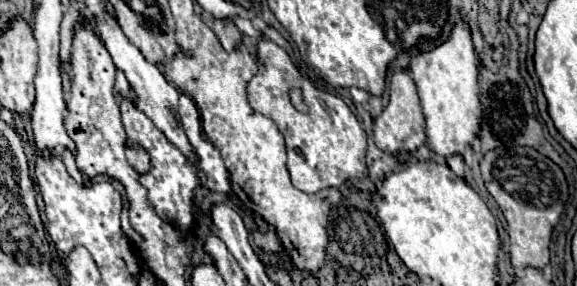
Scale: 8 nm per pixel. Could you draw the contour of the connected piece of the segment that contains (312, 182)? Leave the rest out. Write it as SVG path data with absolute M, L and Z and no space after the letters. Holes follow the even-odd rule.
M260 39L258 46L258 72L248 82L248 102L250 106L276 122L278 130L286 138L288 152L288 172L292 184L302 192L318 192L330 186L340 186L348 178L362 178L368 174L360 158L366 154L366 132L360 122L346 106L346 102L330 92L318 90L304 78L292 64L290 56L274 42ZM290 90L302 90L302 100L308 112L294 108L290 100Z

